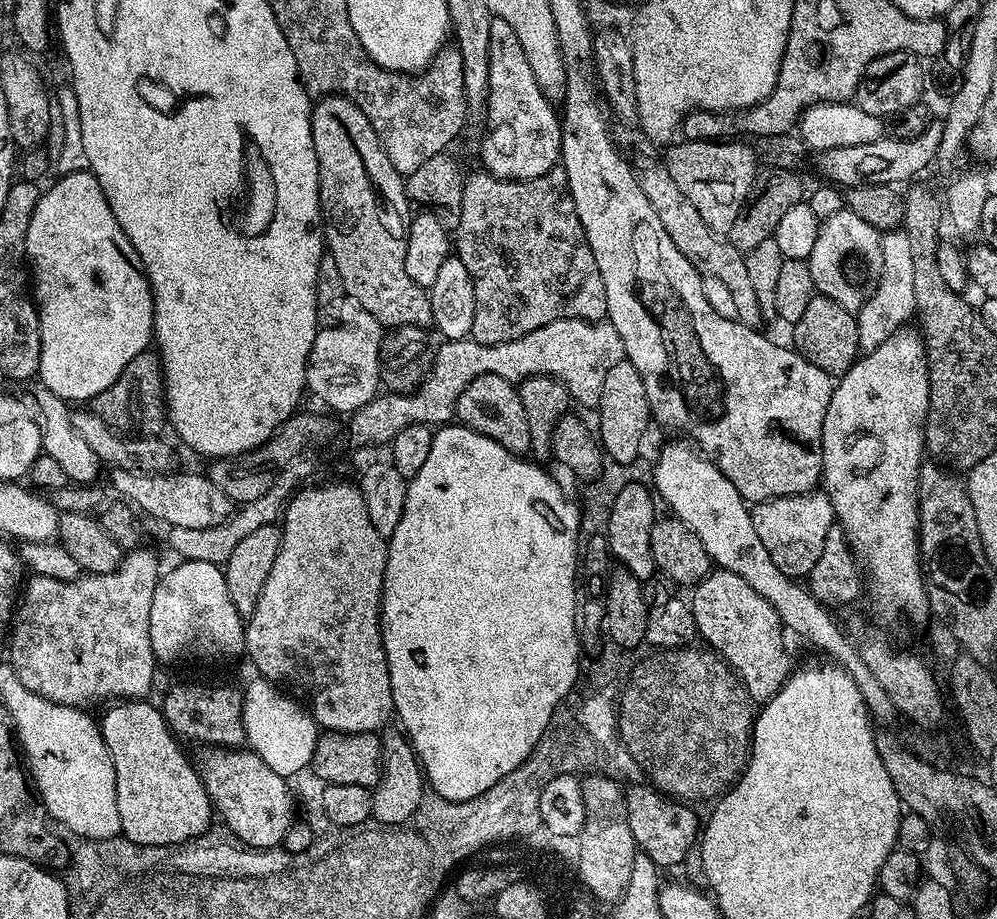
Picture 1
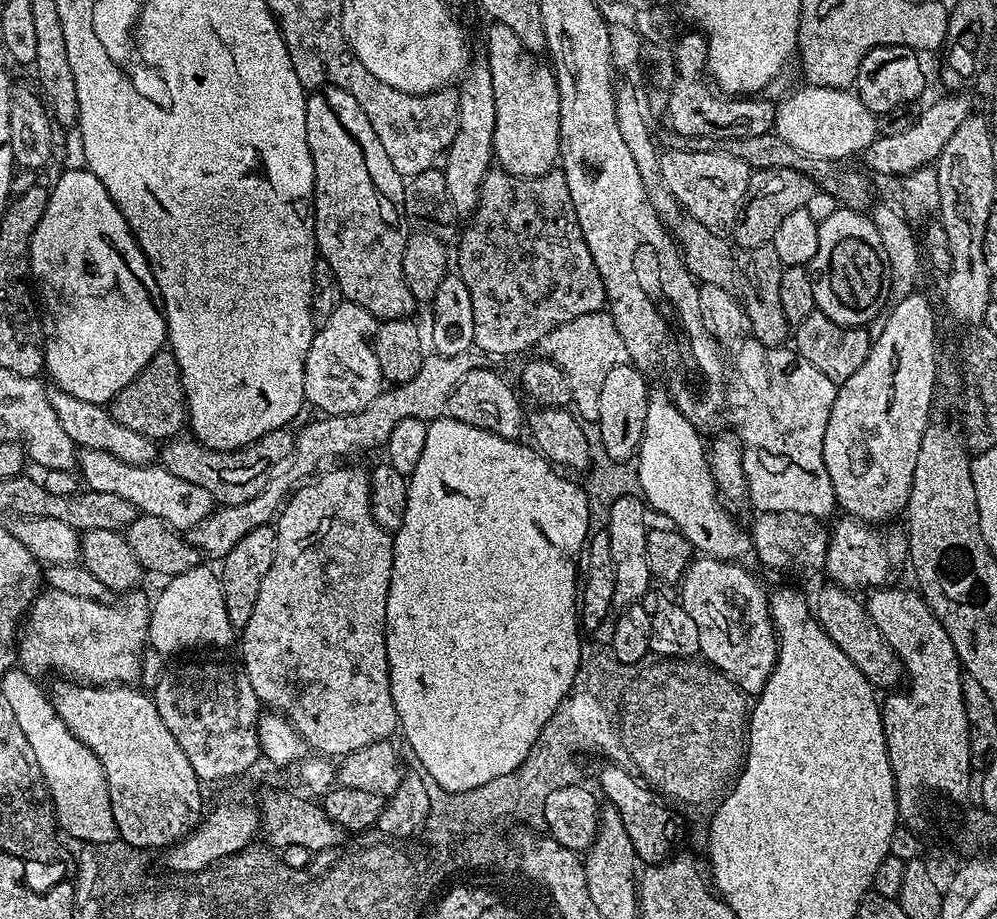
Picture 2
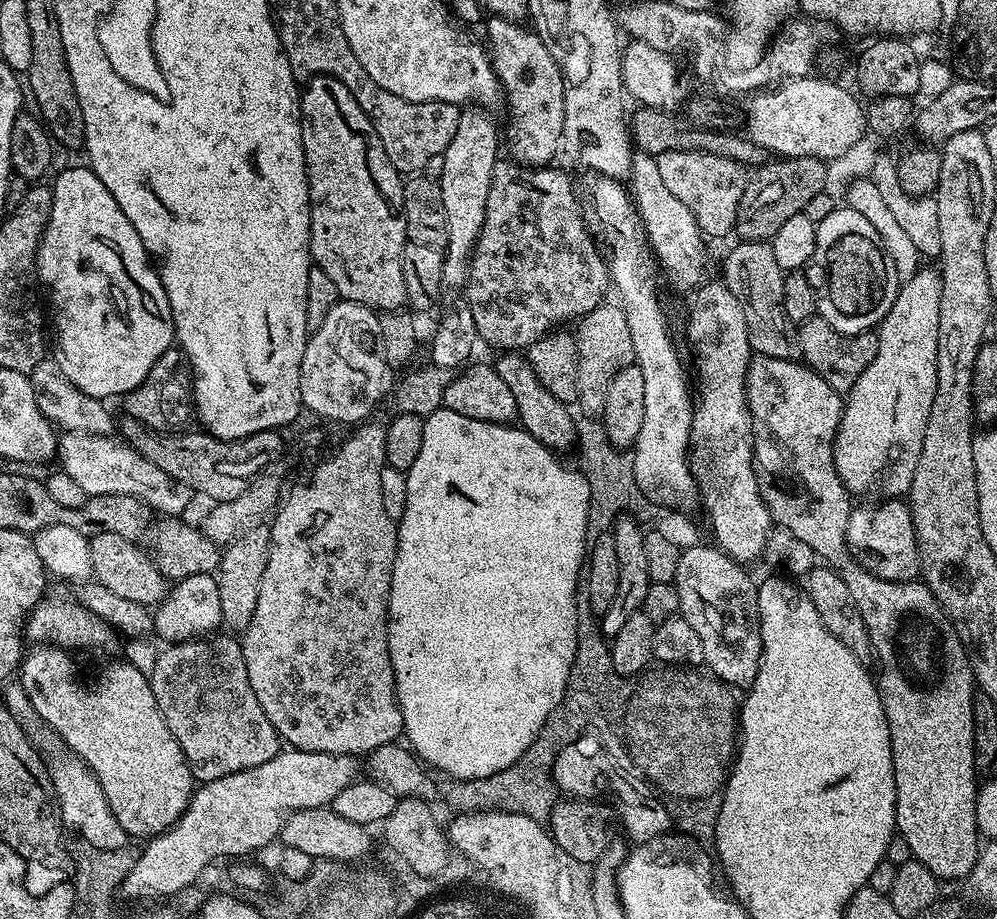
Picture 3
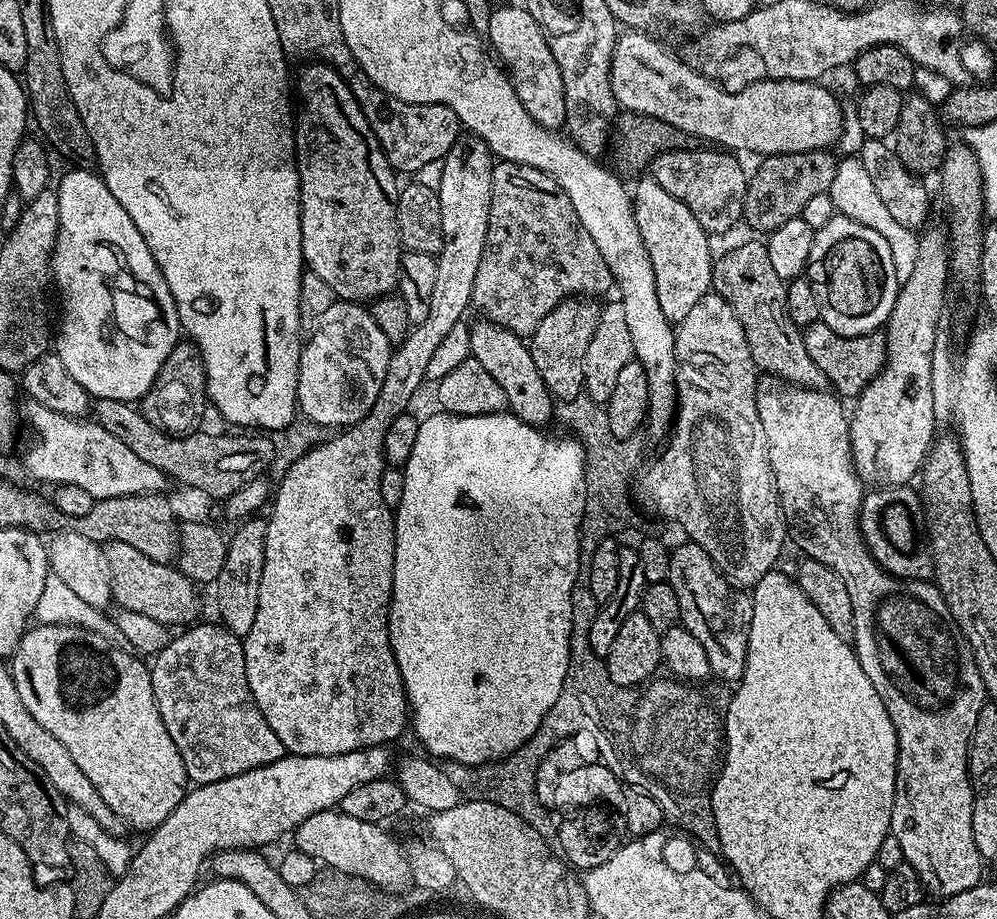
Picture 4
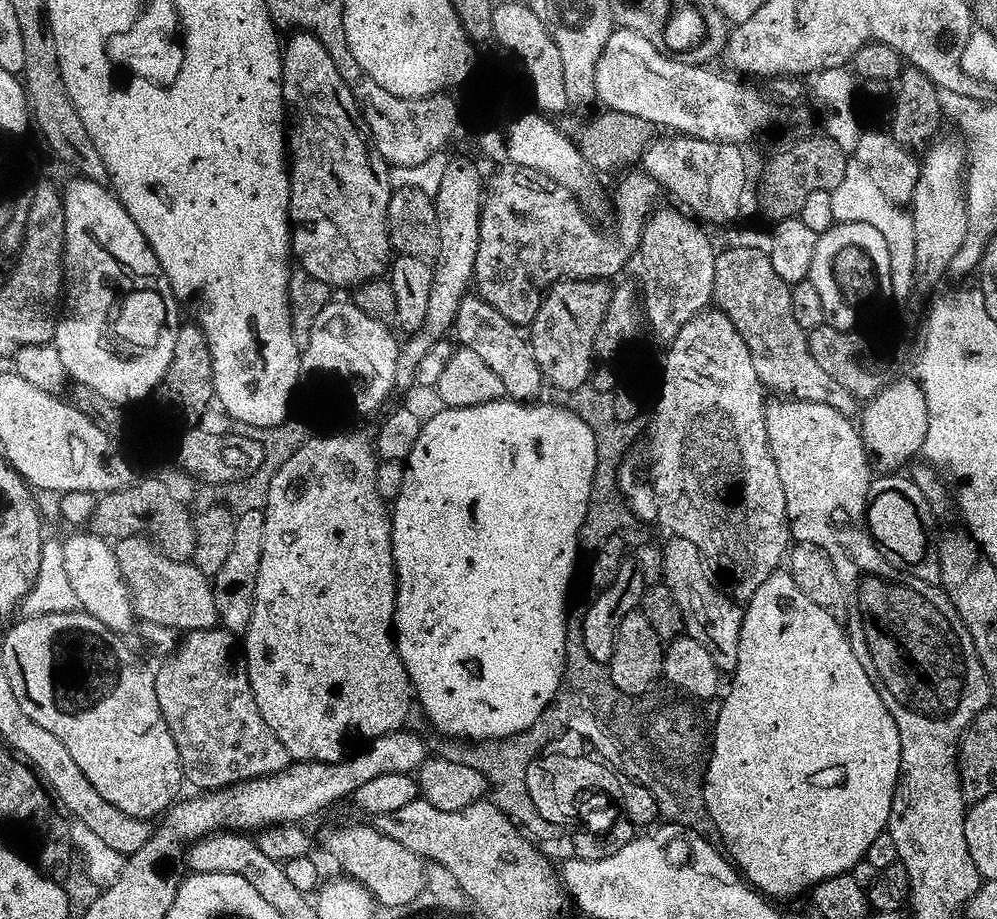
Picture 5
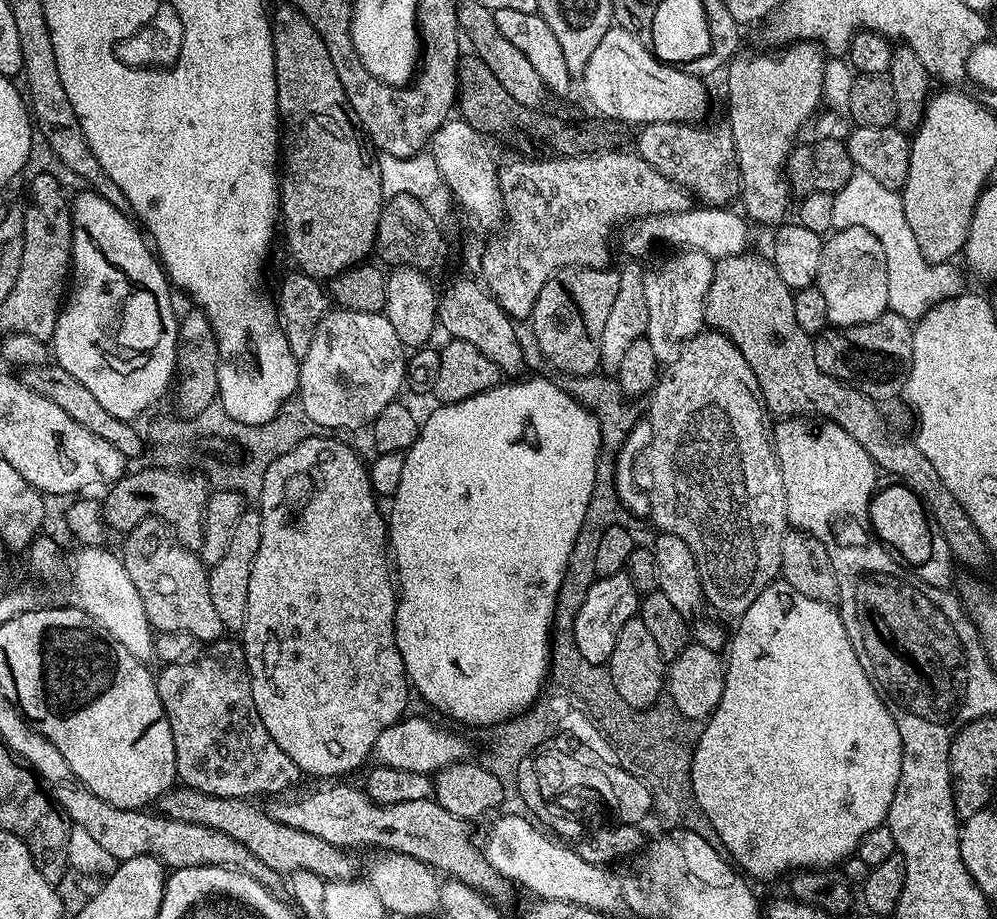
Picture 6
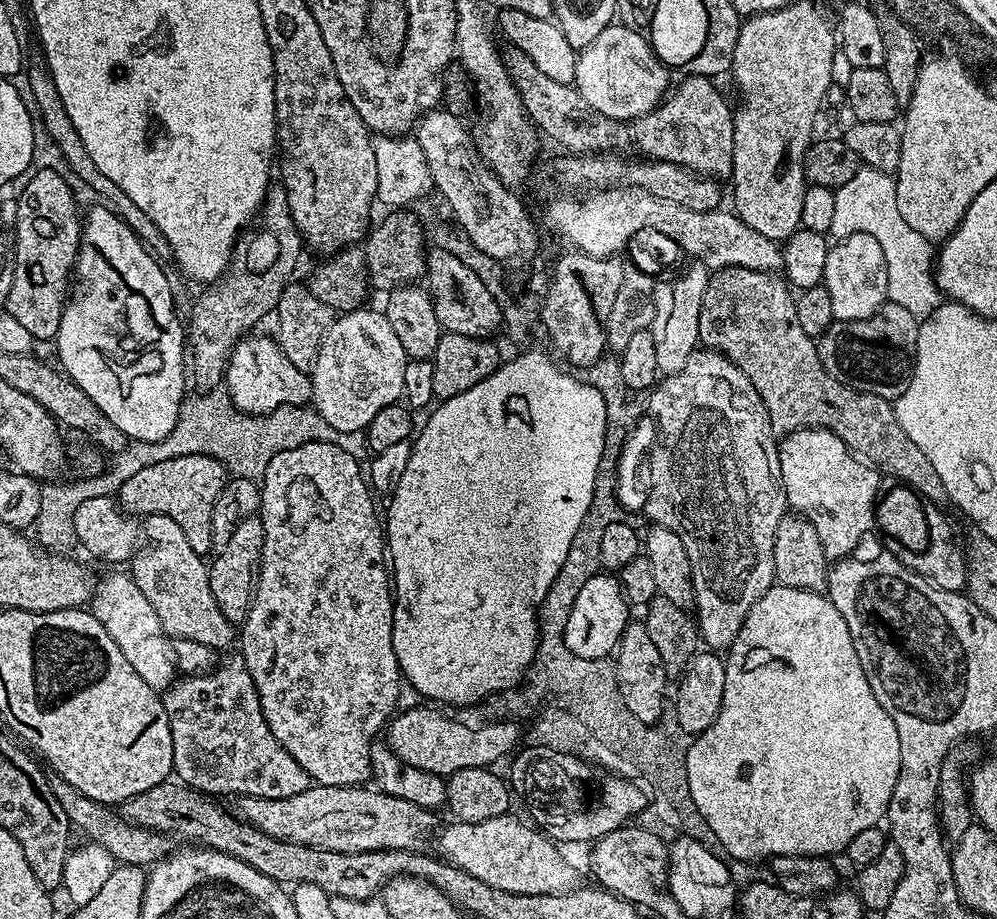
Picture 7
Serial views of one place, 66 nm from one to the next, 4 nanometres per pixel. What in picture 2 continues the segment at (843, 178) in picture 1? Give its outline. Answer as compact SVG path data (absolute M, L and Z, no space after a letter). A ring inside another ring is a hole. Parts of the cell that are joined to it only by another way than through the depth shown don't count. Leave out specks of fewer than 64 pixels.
M944 94L941 97L941 100L934 101L925 112L919 113L910 130L889 136L877 135L876 141L863 153L862 160L865 160L878 175L896 176L895 178L903 178L914 170L935 165L936 159L942 154L942 146L950 142L954 130L958 130L958 126L966 122L966 118L974 112L971 102L966 98L967 95Z

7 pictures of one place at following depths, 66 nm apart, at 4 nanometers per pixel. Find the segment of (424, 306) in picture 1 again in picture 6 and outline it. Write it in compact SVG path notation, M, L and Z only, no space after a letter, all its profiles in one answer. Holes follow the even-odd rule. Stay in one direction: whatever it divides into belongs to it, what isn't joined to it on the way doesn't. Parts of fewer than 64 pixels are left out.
M291 3L273 11L270 19L276 59L276 97L282 125L282 236L288 239L288 252L296 259L295 267L318 281L328 282L373 255L380 211L386 203L378 156L364 135L364 128L356 123L354 106L350 106L346 90L342 90L342 82L338 82L330 50L326 50L326 42L322 42L315 26Z

